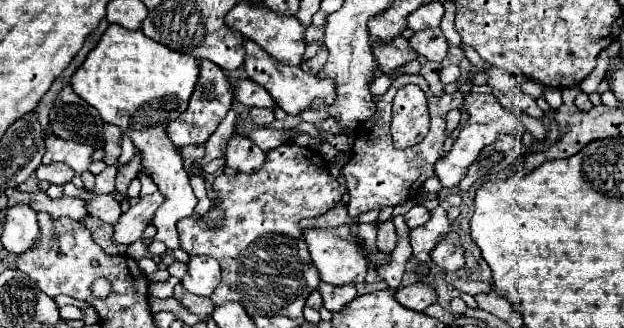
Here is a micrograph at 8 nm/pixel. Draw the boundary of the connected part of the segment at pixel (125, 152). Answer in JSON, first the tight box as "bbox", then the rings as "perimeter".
{"bbox":[116,134,136,170],"perimeter":[[[123,134],[122,136],[121,148],[122,153],[118,159],[118,165],[116,167],[118,170],[126,165],[126,163],[128,163],[128,161],[130,161],[130,159],[132,159],[132,157],[136,154],[136,148],[126,134]]]}

